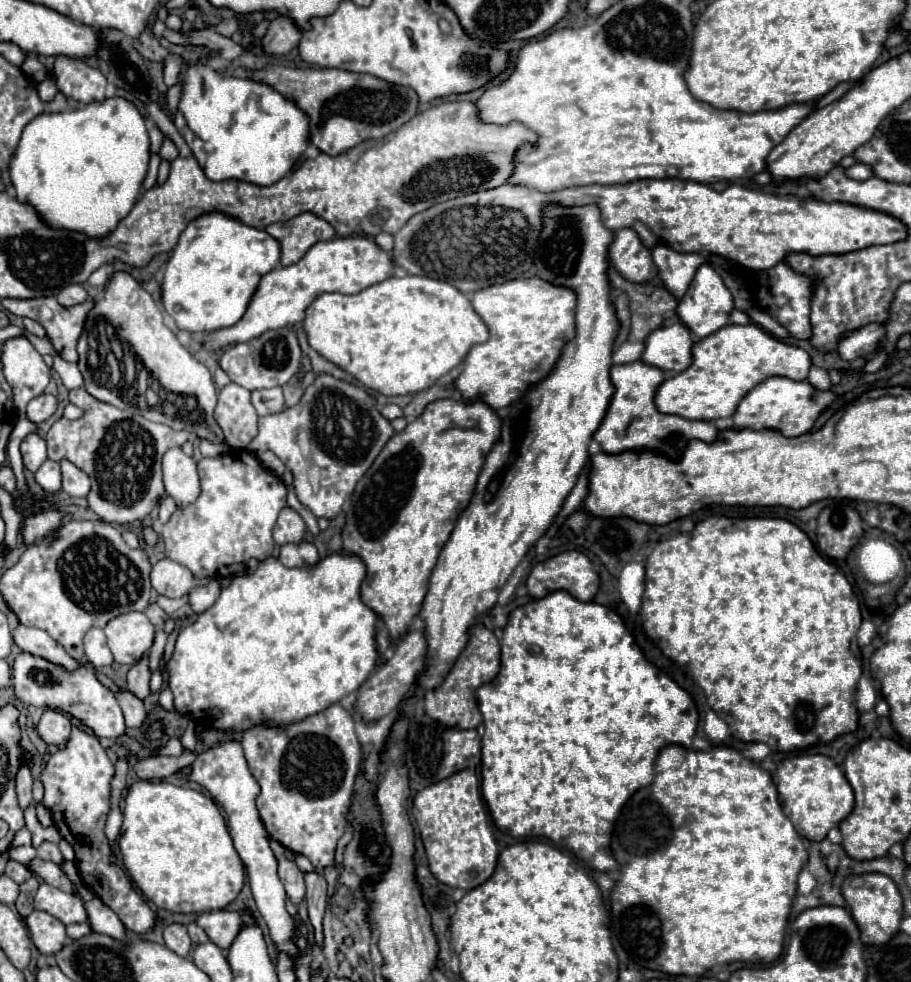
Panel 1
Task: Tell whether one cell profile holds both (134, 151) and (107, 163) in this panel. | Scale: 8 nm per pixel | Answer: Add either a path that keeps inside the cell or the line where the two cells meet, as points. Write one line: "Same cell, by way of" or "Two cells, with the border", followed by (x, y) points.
Same cell, by way of (120, 152)

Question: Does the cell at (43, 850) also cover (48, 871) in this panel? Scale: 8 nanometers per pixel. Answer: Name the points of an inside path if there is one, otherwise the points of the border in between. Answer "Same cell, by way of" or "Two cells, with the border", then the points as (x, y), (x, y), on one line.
Two cells, with the border (37, 857), (40, 857), (42, 860), (48, 862), (54, 862), (54, 864), (61, 866)

